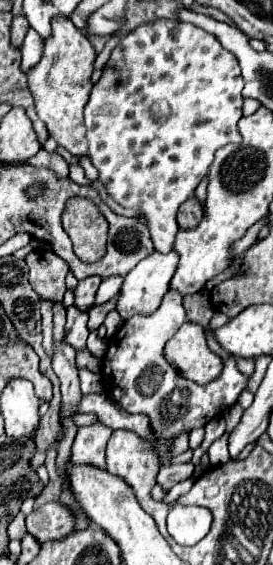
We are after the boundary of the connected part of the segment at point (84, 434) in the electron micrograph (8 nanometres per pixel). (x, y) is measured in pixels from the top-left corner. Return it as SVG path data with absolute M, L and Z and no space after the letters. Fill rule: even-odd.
M102 423L80 427L78 437L72 445L72 463L74 465L94 465L98 469L106 469L104 461L104 449L112 435L112 429L108 429Z

